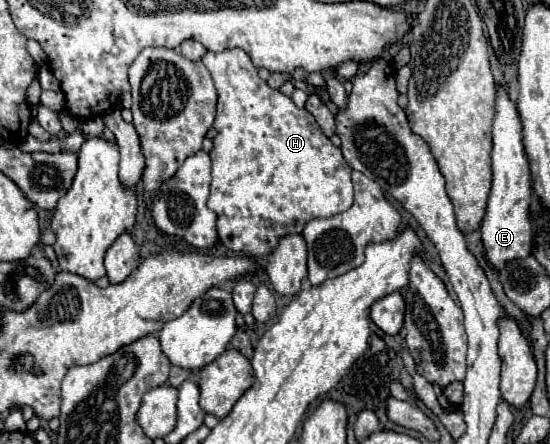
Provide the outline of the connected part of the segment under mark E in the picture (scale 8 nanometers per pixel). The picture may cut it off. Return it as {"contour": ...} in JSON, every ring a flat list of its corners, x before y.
{"contour":[[498,87,496,95,496,117,492,131,492,191,488,199,488,209,482,221,482,243,486,249,488,263,498,269,510,259,526,257,532,253,532,227,526,219,526,211,532,201,532,175,530,163,522,145,522,119,516,109,516,103,510,99,506,87]]}

